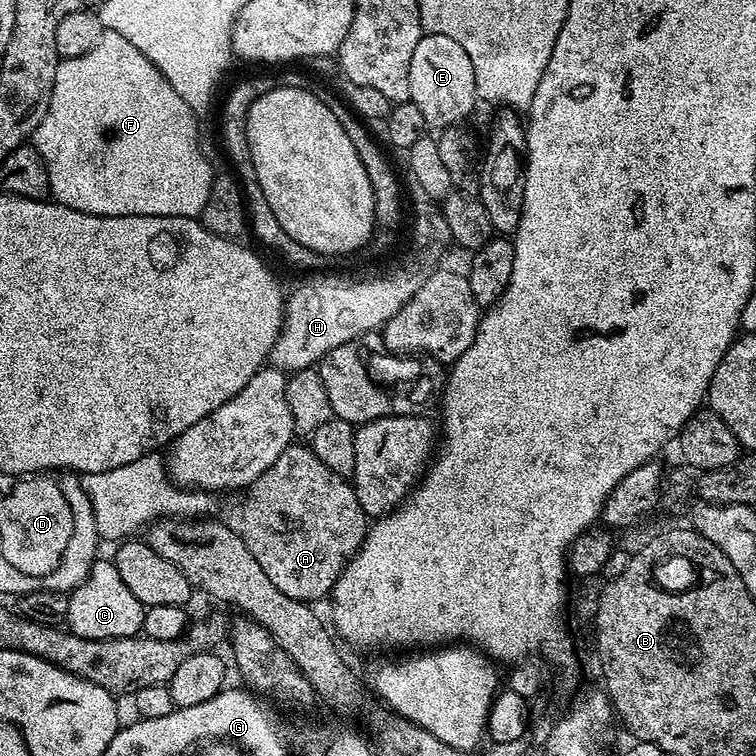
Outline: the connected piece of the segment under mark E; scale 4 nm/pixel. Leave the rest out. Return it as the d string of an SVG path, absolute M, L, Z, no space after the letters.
M425 34L410 60L408 100L422 110L422 118L426 118L429 129L463 125L476 104L476 88L478 81L474 78L470 54L466 54L454 38L446 38L446 34Z

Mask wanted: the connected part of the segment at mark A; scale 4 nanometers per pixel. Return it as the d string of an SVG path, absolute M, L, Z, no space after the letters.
M299 442L289 444L278 462L270 466L254 483L246 489L248 497L244 500L244 528L242 535L250 554L254 554L258 566L266 570L270 582L286 594L305 602L317 602L329 595L338 582L342 570L360 549L360 543L369 530L370 520L358 502L355 487L345 477L334 474L311 450Z

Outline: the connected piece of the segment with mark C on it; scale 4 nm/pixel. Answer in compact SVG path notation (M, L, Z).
M98 558L77 588L71 589L68 596L67 627L76 636L109 640L141 635L146 620L146 606L130 594L126 582L122 582L115 563L111 559Z

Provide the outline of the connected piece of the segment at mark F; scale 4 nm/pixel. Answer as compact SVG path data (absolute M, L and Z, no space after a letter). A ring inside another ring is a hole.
M106 30L102 34L102 38L98 38L98 42L94 42L94 46L90 46L90 50L69 60L61 59L60 63L56 65L50 106L46 110L46 118L42 118L42 122L36 128L34 147L38 154L42 154L42 158L46 162L51 199L70 210L78 210L82 214L91 216L199 217L206 206L206 198L210 198L214 171L212 172L211 162L204 157L204 152L200 149L200 128L196 123L198 123L196 113L190 106L186 106L182 94L178 94L178 90L174 90L174 86L161 74L158 66L154 66L154 62L150 62L150 58L146 58L146 54L142 54L142 50L138 50L138 46L134 46L134 42L122 38L122 34Z

